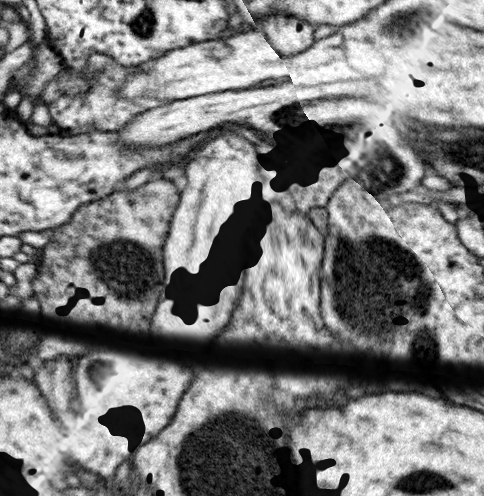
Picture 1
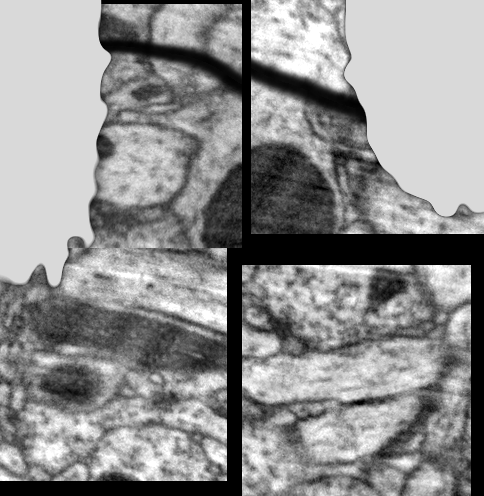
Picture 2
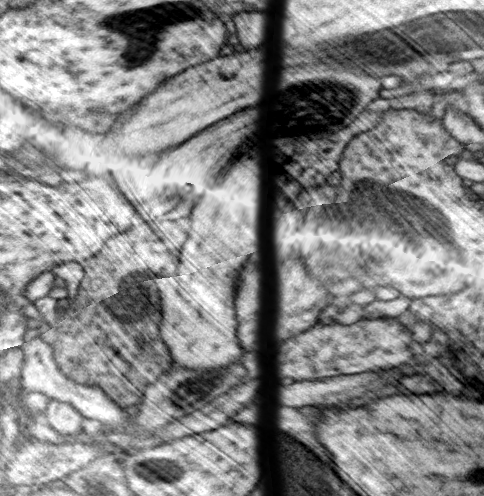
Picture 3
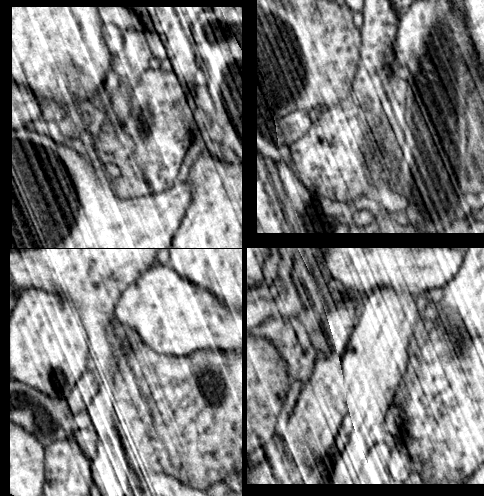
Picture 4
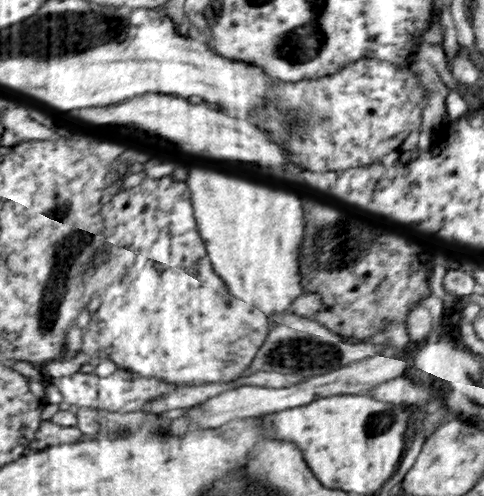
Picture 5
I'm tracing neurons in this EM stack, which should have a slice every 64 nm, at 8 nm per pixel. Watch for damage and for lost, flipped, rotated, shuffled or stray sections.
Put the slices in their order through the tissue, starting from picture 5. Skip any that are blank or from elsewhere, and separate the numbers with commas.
5, 1, 3, 2, 4

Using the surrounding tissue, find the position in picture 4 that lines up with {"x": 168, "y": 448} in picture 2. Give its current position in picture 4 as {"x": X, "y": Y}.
{"x": 344, "y": 41}

